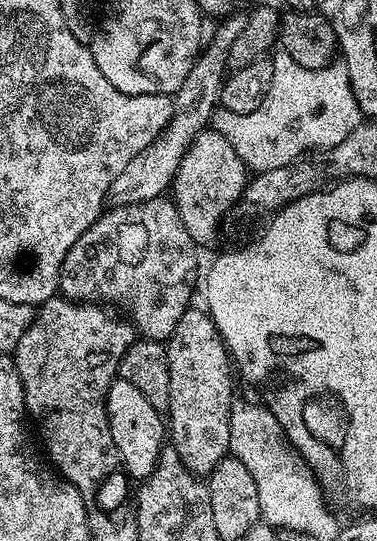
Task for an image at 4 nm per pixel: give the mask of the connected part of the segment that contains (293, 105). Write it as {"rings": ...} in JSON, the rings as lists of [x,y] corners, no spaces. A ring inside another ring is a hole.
{"rings":[[[276,53],[273,58],[273,80],[269,92],[257,108],[257,112],[234,114],[220,109],[214,115],[214,129],[219,130],[233,144],[237,156],[252,171],[260,172],[281,168],[303,158],[314,142],[325,142],[333,147],[349,136],[353,121],[353,99],[347,66],[342,60],[333,60],[327,65],[323,82],[315,86],[315,70],[301,68],[285,53]]]}

